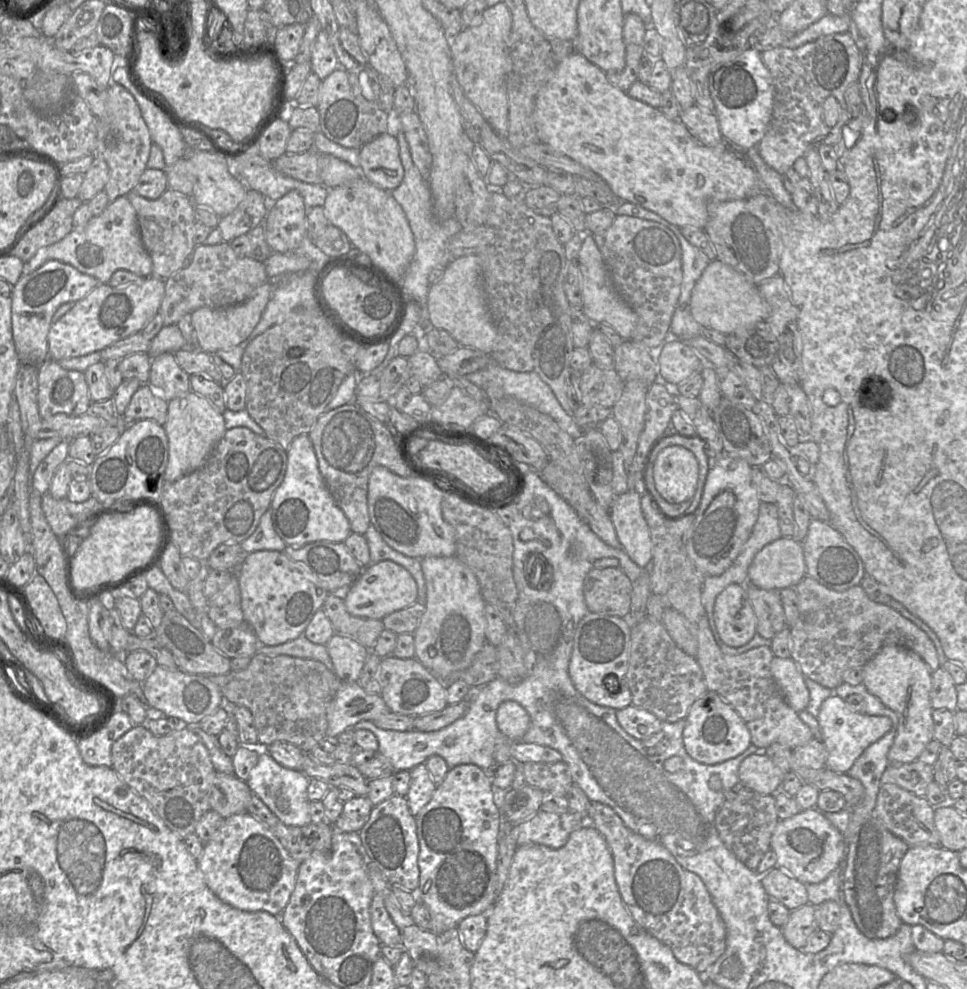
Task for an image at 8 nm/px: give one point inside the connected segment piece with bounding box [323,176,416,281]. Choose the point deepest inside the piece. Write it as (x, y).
(370, 216)

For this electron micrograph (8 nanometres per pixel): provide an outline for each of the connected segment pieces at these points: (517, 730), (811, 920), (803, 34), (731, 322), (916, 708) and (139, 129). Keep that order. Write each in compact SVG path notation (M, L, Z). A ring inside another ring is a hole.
M505 701L497 708L496 723L509 740L521 741L530 726L530 716L519 703Z
M810 903L790 911L788 921L781 927L787 942L796 949L802 949L817 929L815 906Z
M850 13L844 15L827 14L808 28L796 33L790 40L783 42L781 47L797 48L829 34L848 32L850 26Z
M719 259L710 261L695 283L688 308L695 321L701 326L725 335L765 320L771 311L770 305L761 295L758 287Z
M899 645L883 647L862 668L862 684L898 717L895 738L888 752L889 761L893 764L916 761L926 745L934 739L930 700L932 670L917 653Z
M111 75L111 82L108 86L108 97L106 101L105 113L102 117L97 118L97 137L96 137L96 153L95 153L96 155L99 155L100 157L102 157L106 161L109 167L109 179L103 191L107 194L110 201L114 201L118 197L126 196L129 192L134 190L134 187L137 184L139 178L141 177L145 169L147 168L147 161L149 158L152 145L153 145L153 141L152 141L149 129L141 115L141 111L140 111L140 108L136 99L125 87L115 82L112 82L112 75Z

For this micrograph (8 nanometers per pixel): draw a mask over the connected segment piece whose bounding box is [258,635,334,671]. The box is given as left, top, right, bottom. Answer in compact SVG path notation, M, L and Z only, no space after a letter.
M301 635L294 640L279 645L268 646L261 644L258 652L269 656L287 655L314 659L322 662L329 669L334 671L334 666L332 665L332 660L326 645L312 642L306 638L305 635Z

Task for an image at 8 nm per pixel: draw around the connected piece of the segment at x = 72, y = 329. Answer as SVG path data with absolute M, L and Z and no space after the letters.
M155 276L119 287L98 284L81 300L64 304L56 311L47 338L48 358L57 361L85 356L142 331L158 313L164 293L165 279Z

